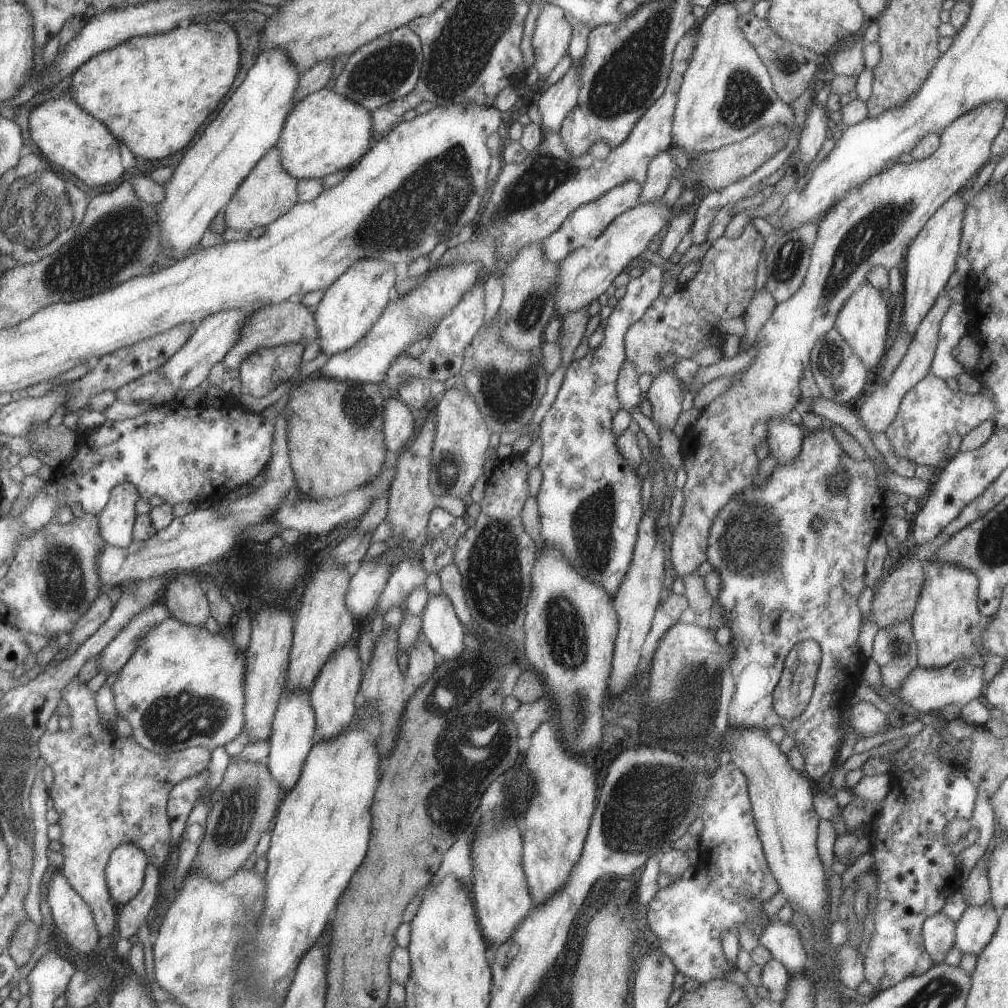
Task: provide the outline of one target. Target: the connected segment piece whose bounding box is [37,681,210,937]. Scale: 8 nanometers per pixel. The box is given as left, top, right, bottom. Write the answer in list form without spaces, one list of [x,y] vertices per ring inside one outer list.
[[[72,681],[65,684],[60,698],[68,704],[69,730],[58,730],[53,734],[44,732],[37,741],[40,757],[54,774],[53,782],[47,792],[53,810],[58,814],[57,825],[61,829],[58,839],[61,844],[59,853],[64,860],[59,870],[81,900],[89,906],[99,936],[114,937],[117,908],[109,898],[105,880],[105,866],[109,855],[119,844],[133,843],[133,846],[141,848],[148,864],[162,869],[170,848],[170,826],[166,815],[169,791],[185,778],[203,772],[210,760],[210,750],[191,747],[172,753],[154,753],[141,748],[132,735],[117,738],[115,727],[102,724],[96,709],[95,691],[88,689],[85,682]]]

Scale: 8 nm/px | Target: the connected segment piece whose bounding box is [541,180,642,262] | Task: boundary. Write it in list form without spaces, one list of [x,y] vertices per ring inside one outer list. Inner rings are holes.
[[[627,180],[623,184],[618,184],[611,190],[604,192],[595,200],[574,208],[560,226],[541,241],[541,250],[543,250],[545,260],[559,262],[577,248],[585,246],[589,240],[595,240],[616,216],[638,204],[641,187],[642,185],[635,180]]]

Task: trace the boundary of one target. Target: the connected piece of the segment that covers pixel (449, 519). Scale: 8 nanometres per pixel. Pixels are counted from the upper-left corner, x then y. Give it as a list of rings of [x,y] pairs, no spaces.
[[[435,507],[427,522],[427,536],[421,551],[421,564],[425,572],[437,572],[445,564],[453,563],[453,546],[458,536],[467,530],[470,520],[465,516],[454,517]]]

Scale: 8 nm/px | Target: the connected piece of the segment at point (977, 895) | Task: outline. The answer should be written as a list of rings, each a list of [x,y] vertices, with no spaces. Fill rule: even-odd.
[[[989,851],[975,862],[975,866],[971,868],[967,880],[959,885],[966,907],[981,906],[989,900],[990,886],[987,874],[987,856],[989,856]]]

